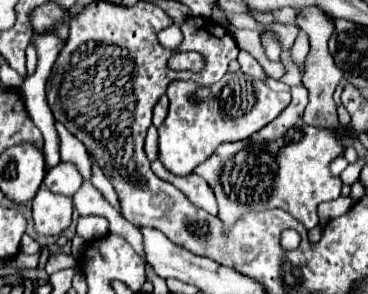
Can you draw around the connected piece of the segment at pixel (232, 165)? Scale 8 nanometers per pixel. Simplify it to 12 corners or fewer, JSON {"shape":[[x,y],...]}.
{"shape":[[307,88],[193,170],[225,226],[281,208],[311,230],[341,196],[343,128],[303,122]]}

